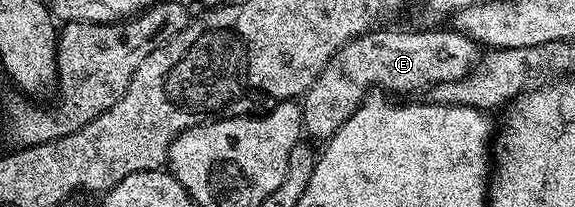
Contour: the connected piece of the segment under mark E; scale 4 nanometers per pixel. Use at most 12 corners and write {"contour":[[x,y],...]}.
{"contour":[[378,27],[303,95],[320,139],[370,96],[463,79],[483,56],[451,27]]}

